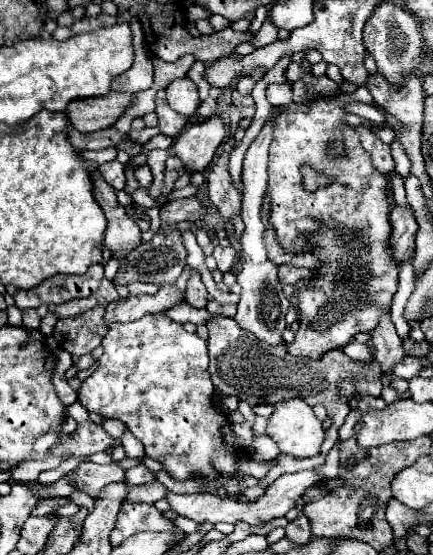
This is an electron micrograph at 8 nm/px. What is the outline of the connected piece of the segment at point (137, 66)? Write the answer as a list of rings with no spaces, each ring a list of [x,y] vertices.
[[[132,17],[130,21],[131,31],[133,31],[133,47],[135,47],[135,63],[129,71],[125,71],[125,75],[119,75],[117,79],[113,79],[113,91],[119,93],[137,93],[143,91],[147,87],[151,87],[153,83],[153,65],[151,65],[151,57],[145,49],[145,37],[143,37],[143,29],[139,25],[136,17]]]

